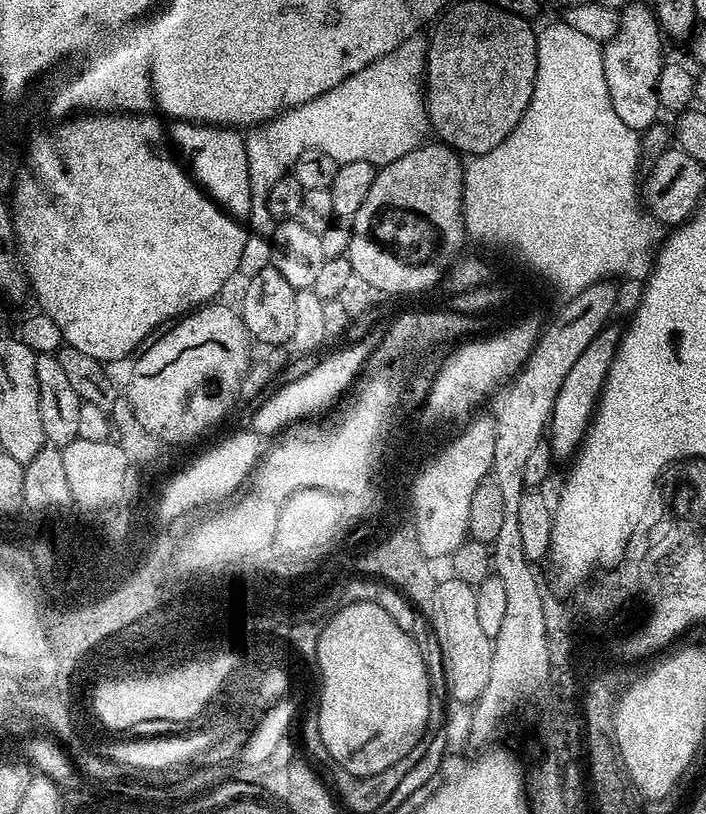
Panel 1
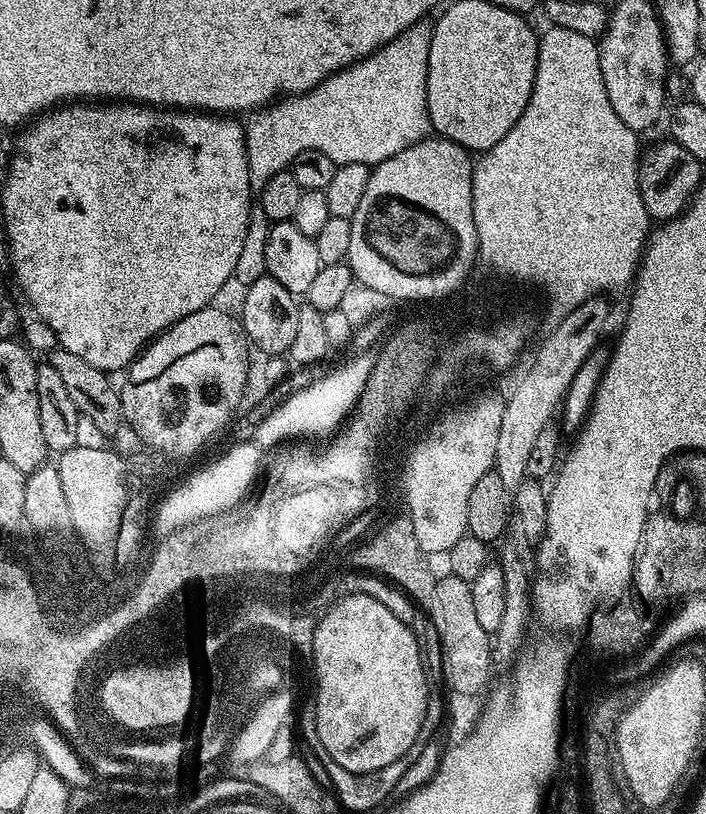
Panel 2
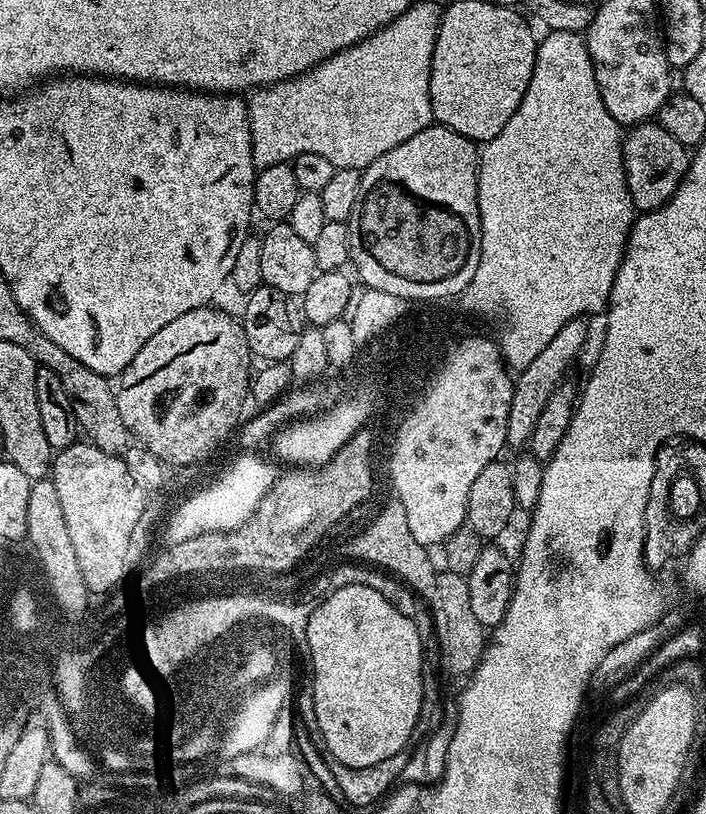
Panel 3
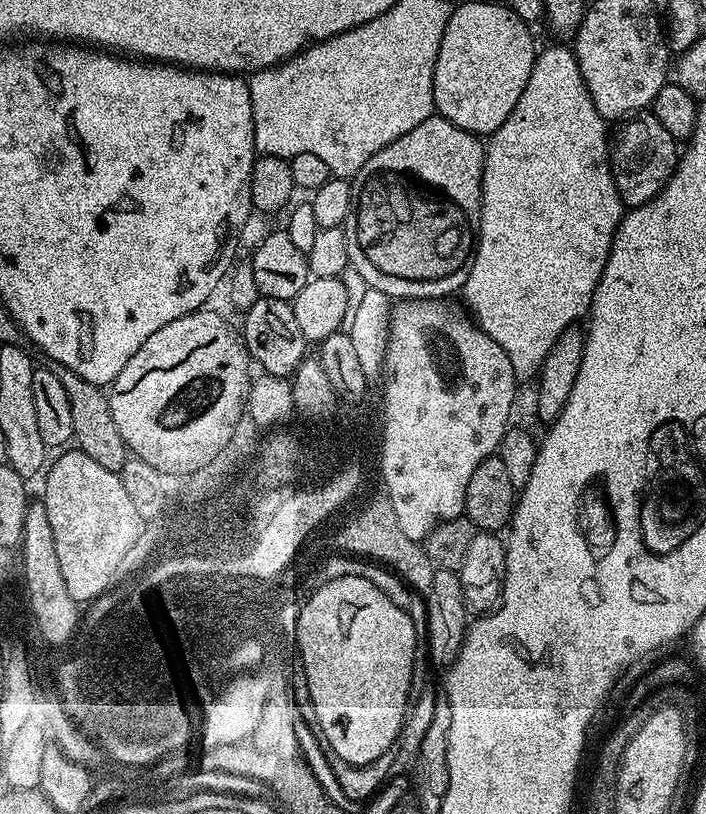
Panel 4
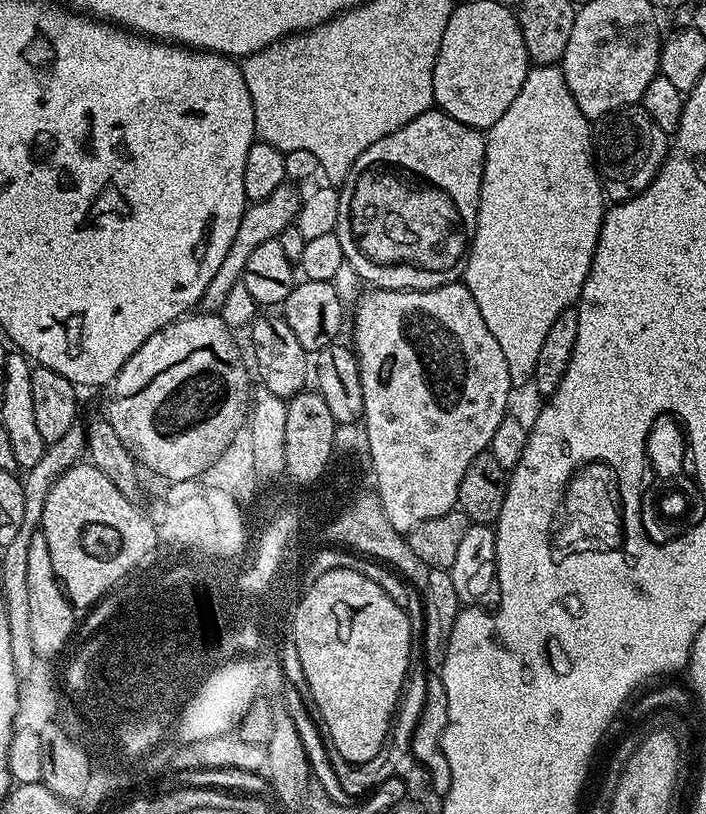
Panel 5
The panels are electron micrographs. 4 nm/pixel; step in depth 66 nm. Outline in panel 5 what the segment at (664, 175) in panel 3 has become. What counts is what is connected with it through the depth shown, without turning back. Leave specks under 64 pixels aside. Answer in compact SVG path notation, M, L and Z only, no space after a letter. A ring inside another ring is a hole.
M625 106L619 112L610 112L595 121L592 142L596 170L600 173L600 184L604 188L605 197L609 201L619 202L637 196L642 190L646 190L646 186L650 186L650 182L656 177L656 171L664 165L664 159L668 156L670 136L660 129L654 118L650 118L650 114L644 112L643 107Z

